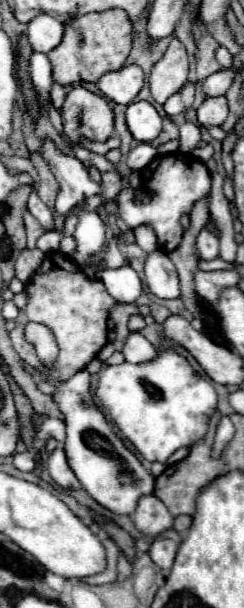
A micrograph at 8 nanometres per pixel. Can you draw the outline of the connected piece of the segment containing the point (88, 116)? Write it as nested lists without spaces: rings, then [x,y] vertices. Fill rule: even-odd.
[[[74,86],[60,110],[64,132],[72,142],[82,138],[108,140],[114,132],[114,114],[106,98],[92,94],[82,86]]]

